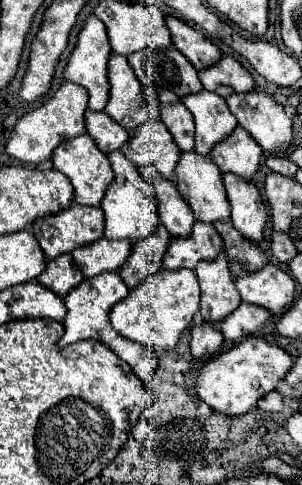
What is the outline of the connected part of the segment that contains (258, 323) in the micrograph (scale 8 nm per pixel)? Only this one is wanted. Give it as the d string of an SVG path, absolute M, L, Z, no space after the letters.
M243 302L233 314L229 314L229 318L225 318L225 322L219 324L219 330L225 340L229 340L231 344L239 344L241 340L259 332L269 320L271 314L265 308Z

